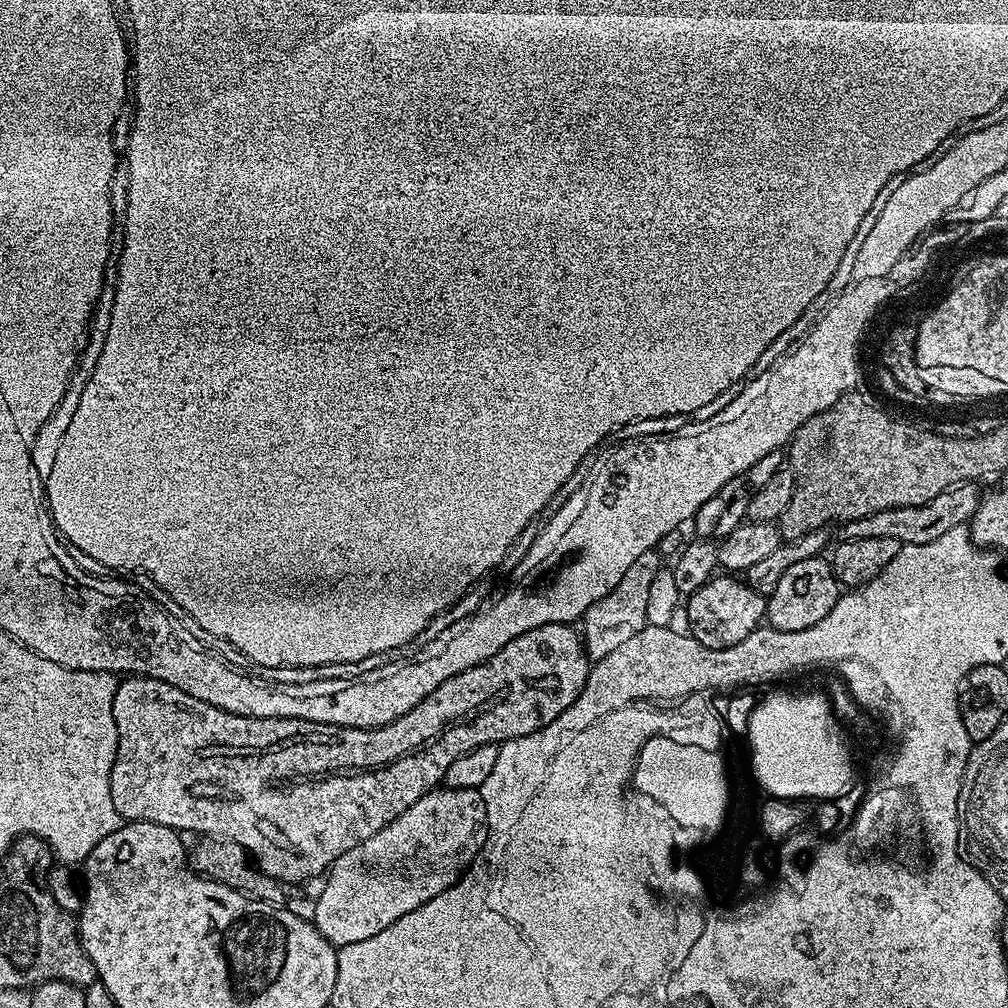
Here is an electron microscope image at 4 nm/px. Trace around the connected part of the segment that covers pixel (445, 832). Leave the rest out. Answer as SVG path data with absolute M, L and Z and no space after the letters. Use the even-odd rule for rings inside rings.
M445 786L433 788L425 796L418 798L418 802L414 802L414 806L410 806L401 816L394 818L394 822L390 822L382 830L378 830L378 834L374 834L374 838L366 838L366 842L358 842L358 846L354 846L354 850L346 850L346 854L342 854L342 858L333 862L326 873L326 879L323 881L323 883L325 882L324 889L321 890L320 897L316 900L314 923L317 930L331 944L336 945L337 949L345 948L350 942L362 942L362 938L374 938L374 934L378 934L378 930L386 930L386 926L390 926L390 922L402 918L402 914L410 914L410 910L418 910L418 906L430 902L430 898L434 898L451 888L457 880L461 879L472 868L472 860L482 850L487 837L486 802L482 802L482 794L477 789L452 789Z

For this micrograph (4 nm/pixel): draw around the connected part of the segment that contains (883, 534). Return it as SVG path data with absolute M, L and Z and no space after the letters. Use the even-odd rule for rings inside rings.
M969 482L954 488L948 488L938 498L922 506L902 506L894 510L878 510L878 514L870 514L866 518L843 521L842 534L844 540L861 540L862 538L894 538L902 544L925 544L934 542L946 534L946 530L967 525L982 499L975 483Z

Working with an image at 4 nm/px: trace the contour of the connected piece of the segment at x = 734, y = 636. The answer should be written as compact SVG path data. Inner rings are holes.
M732 574L713 575L712 579L704 583L697 592L693 592L687 597L686 606L687 602L687 631L698 642L702 642L702 646L707 648L738 646L738 642L742 642L742 638L746 638L751 632L755 632L757 628L761 627L762 621L766 616L766 598L762 594L758 594L743 579L737 578Z

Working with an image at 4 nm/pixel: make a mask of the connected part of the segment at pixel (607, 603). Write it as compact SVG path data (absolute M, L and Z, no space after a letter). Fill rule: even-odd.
M657 549L643 551L637 561L626 570L622 580L604 598L592 603L590 610L582 618L582 639L591 661L601 660L613 650L618 650L627 639L647 627L646 607L650 585L662 569L662 557Z

